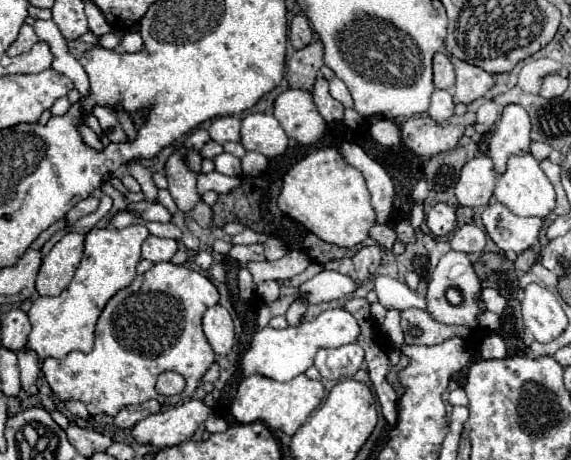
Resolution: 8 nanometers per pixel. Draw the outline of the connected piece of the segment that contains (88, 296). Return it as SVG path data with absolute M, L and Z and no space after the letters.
M128 225L124 229L104 227L90 229L86 233L84 257L76 275L68 289L64 289L58 297L38 297L28 311L32 333L28 337L26 347L34 349L40 359L46 357L66 357L70 351L88 353L94 347L94 329L96 321L110 301L120 289L128 287L134 281L136 265L142 259L140 247L148 237L148 229L144 225Z

